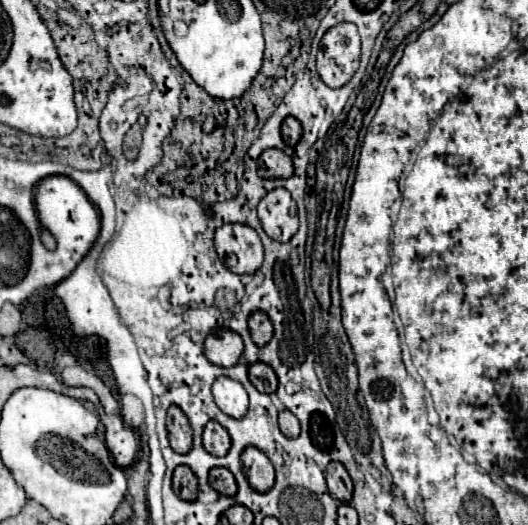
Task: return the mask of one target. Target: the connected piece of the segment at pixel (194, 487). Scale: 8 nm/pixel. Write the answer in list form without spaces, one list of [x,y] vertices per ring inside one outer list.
[[[184,464],[176,466],[176,470],[174,470],[172,488],[182,500],[196,500],[198,498],[198,478]]]

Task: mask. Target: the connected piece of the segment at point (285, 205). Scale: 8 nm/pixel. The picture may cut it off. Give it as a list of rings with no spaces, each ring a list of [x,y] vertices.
[[[274,188],[260,200],[258,218],[266,234],[278,242],[288,242],[298,230],[296,202],[286,188]]]

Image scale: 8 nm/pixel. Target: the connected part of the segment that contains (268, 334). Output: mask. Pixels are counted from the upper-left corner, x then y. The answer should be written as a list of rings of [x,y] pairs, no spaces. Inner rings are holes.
[[[252,312],[250,318],[248,318],[248,328],[250,328],[250,334],[252,334],[252,340],[258,344],[258,346],[264,346],[270,338],[272,338],[272,322],[268,318],[268,314],[264,312]]]

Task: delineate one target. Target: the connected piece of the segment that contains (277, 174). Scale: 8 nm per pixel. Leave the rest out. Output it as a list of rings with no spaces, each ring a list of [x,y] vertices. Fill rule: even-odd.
[[[268,148],[258,156],[260,178],[290,178],[292,172],[294,172],[292,158],[278,148]]]

